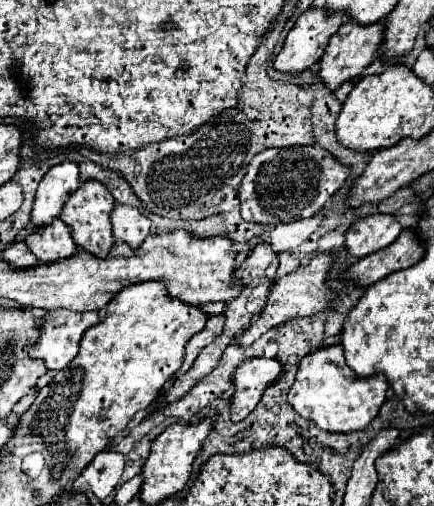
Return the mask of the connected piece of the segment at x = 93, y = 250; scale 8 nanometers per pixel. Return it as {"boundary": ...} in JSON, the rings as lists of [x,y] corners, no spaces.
{"boundary":[[[85,181],[73,195],[71,199],[65,203],[63,211],[61,211],[61,221],[67,223],[73,229],[73,241],[77,243],[77,247],[89,251],[91,255],[105,259],[115,243],[113,239],[113,231],[111,231],[111,211],[115,207],[115,199],[113,195],[107,191],[107,187],[99,181]]]}

